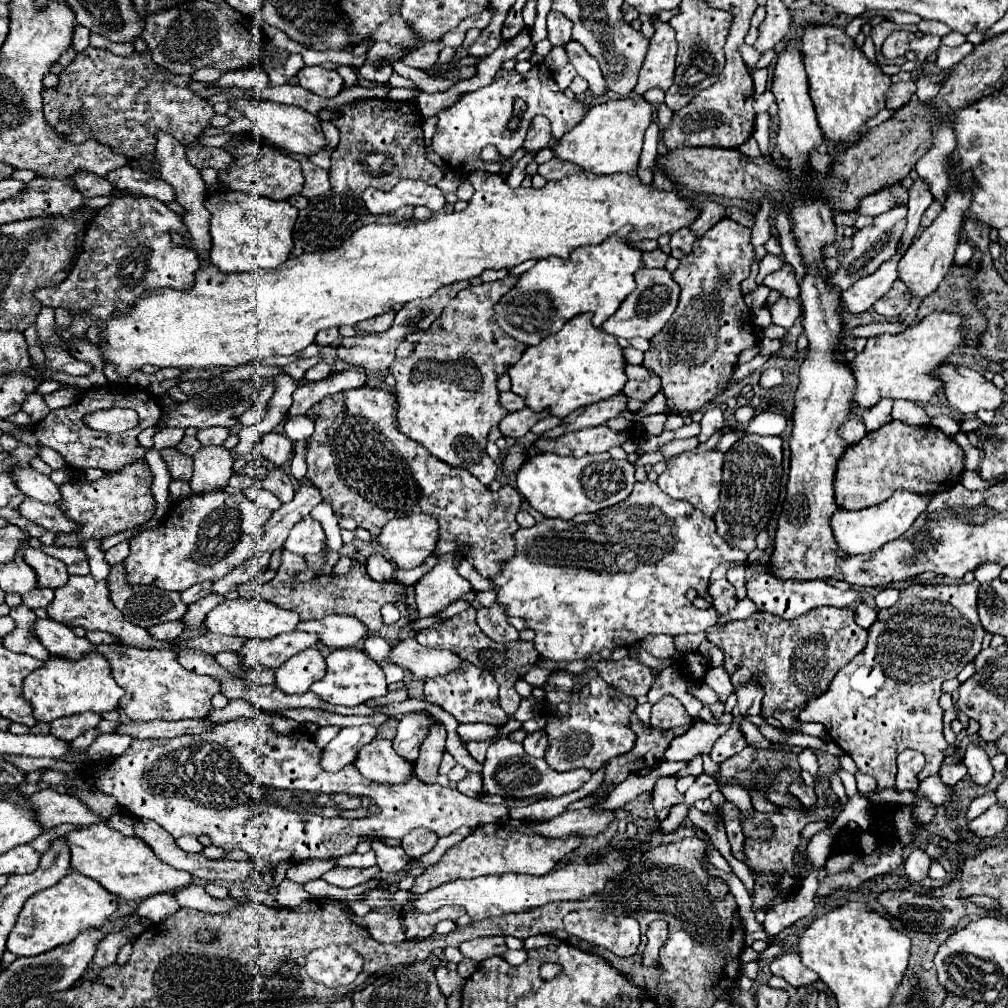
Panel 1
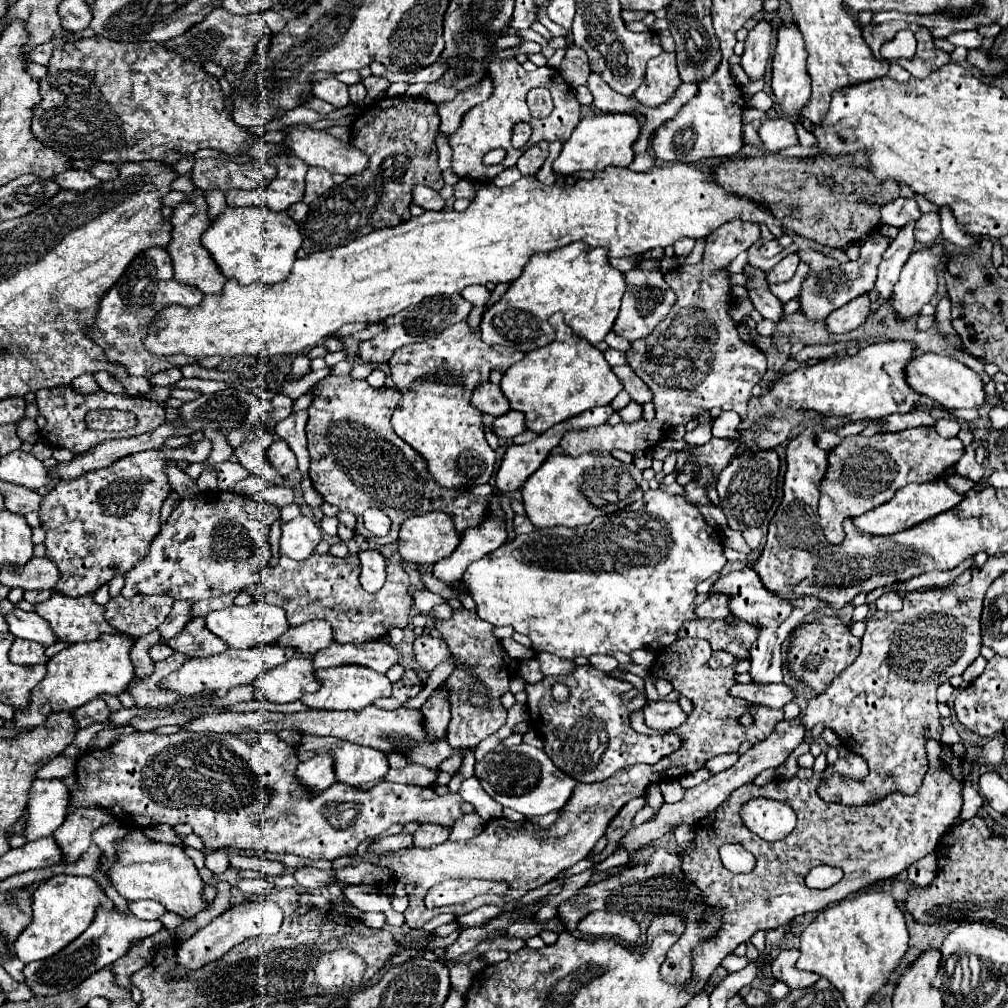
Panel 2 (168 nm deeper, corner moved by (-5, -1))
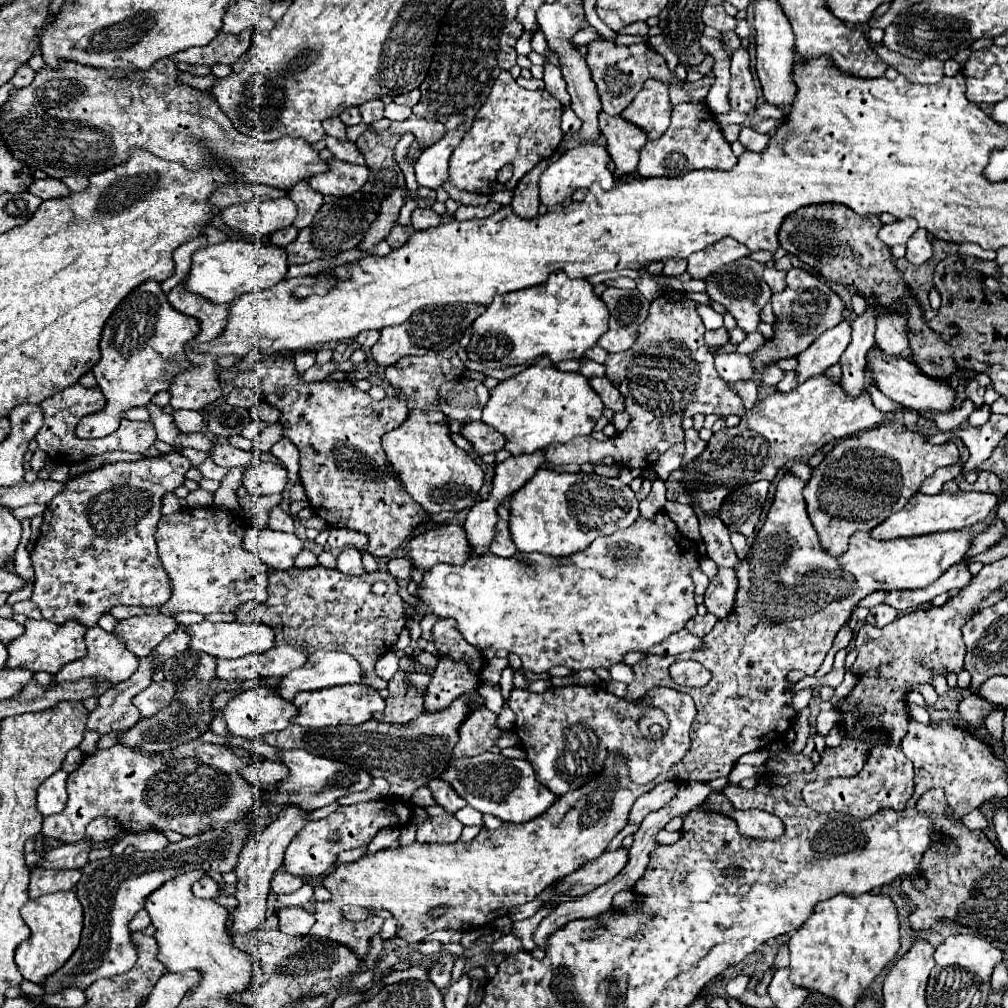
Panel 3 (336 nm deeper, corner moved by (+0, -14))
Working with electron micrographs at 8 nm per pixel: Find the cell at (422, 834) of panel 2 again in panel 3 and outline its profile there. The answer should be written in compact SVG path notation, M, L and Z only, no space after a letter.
M454 814L428 818L418 826L416 842L418 844L450 844L460 838L462 824L454 818Z

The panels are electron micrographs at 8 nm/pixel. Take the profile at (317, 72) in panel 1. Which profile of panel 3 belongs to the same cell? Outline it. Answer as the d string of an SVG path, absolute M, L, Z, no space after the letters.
M338 116L336 118L326 118L322 122L322 126L324 126L326 134L330 134L334 138L346 138L346 126L344 126L344 122Z

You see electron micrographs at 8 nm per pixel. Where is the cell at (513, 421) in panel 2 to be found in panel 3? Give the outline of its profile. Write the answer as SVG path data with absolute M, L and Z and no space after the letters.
M466 422L460 434L474 444L474 448L480 456L484 456L488 452L498 452L504 448L504 436L496 434L496 430L492 430L488 426L484 426L484 422Z

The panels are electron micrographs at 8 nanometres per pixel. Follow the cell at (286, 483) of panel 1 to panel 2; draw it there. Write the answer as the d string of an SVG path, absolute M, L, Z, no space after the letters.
M259 439L243 441L241 445L237 445L233 449L233 455L239 459L239 463L247 471L251 471L251 473L255 473L255 475L259 475L259 477L263 477L267 481L273 481L275 485L285 485L285 477L277 477L277 473L273 473L273 469L269 467L267 459L263 457L265 455L265 447L261 445Z

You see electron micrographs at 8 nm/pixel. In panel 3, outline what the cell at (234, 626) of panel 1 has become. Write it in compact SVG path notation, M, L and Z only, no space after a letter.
M204 620L188 628L192 634L190 648L212 654L214 658L242 658L266 652L274 646L274 630L268 624L210 622Z

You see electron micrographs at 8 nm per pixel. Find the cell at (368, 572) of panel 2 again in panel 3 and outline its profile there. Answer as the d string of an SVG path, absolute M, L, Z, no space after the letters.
M344 548L338 556L338 566L336 568L344 574L350 574L350 576L364 576L366 574L360 552L356 548Z

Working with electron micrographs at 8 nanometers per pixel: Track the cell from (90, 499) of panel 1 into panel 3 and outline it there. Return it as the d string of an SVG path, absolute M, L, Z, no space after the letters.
M178 452L156 458L142 458L138 462L106 464L66 482L66 488L52 498L46 506L40 536L32 550L34 564L34 590L32 602L40 608L42 616L50 622L64 624L78 620L80 624L94 626L100 614L112 606L160 606L170 598L170 582L156 552L156 524L162 518L162 498L184 482L184 474L192 468L190 460Z

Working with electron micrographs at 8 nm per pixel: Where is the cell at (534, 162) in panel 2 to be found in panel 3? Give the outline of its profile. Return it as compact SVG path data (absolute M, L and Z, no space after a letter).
M534 166L516 186L514 198L512 198L512 208L518 216L522 218L534 218L538 214L540 206L540 196L538 196L538 180L542 174L542 166Z

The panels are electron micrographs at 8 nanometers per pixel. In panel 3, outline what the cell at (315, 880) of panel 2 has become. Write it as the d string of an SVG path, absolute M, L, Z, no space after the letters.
M278 872L278 874L274 874L274 878L272 878L270 884L272 884L272 890L276 894L292 894L292 892L296 892L296 890L302 888L304 880L296 878L296 876L288 874L288 872Z

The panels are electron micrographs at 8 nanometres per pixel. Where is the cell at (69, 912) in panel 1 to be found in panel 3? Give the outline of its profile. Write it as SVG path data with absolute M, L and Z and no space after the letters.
M74 890L34 898L20 912L22 912L24 922L32 930L32 936L16 948L16 964L24 978L38 984L46 976L62 968L64 962L72 956L72 952L78 948L84 912Z

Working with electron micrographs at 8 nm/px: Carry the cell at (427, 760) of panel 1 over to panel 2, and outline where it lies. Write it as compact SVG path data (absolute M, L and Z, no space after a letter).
M447 683L439 685L421 707L421 711L425 715L425 731L429 731L429 735L435 739L445 737L445 729L451 719L449 691L451 691L451 687Z

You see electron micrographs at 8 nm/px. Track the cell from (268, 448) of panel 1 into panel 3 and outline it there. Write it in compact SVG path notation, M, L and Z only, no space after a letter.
M258 462L252 468L248 468L242 476L242 486L246 486L252 496L284 492L286 482L288 472L280 462Z

